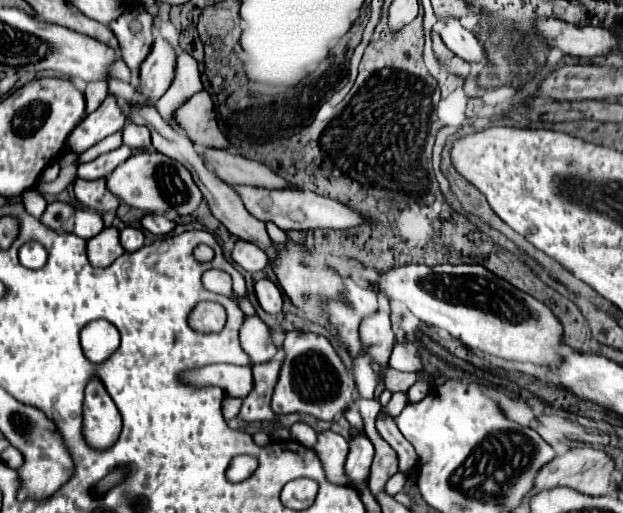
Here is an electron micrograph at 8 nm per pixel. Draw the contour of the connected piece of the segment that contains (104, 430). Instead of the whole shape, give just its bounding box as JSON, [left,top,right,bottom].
[84,378,122,450]

